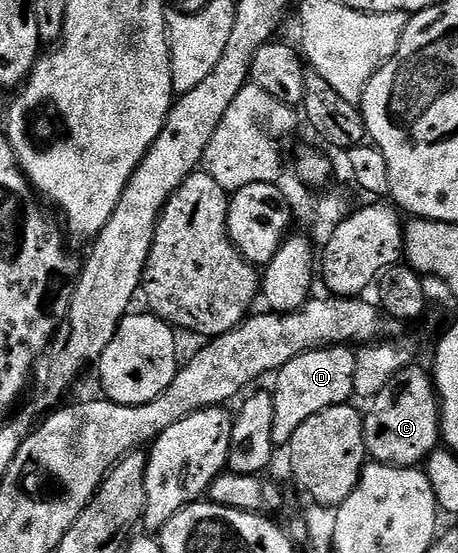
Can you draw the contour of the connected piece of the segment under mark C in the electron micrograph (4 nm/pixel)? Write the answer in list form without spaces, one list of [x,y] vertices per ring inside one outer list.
[[[405,367],[398,371],[368,402],[363,410],[364,452],[373,462],[403,469],[419,466],[441,444],[438,398],[429,374]]]

